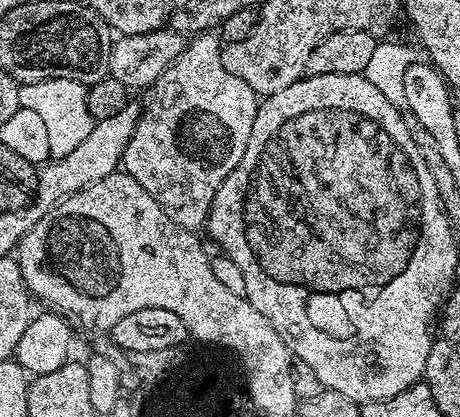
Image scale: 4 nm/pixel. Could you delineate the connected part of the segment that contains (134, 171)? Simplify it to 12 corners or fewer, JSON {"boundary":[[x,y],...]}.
{"boundary":[[220,56],[148,90],[123,169],[178,227],[208,222],[259,97]]}

